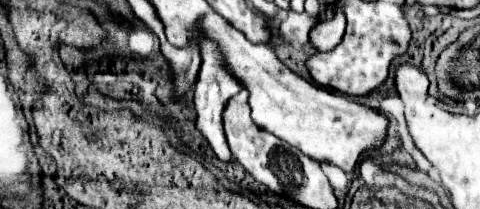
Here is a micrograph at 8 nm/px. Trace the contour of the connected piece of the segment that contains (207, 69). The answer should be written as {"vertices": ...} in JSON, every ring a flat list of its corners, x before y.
{"vertices":[[202,42,202,68,196,80,196,90,194,90,194,110,196,110,196,128,198,132,208,140,212,152,216,154,216,158,220,162,236,162,228,144,226,144,226,136,224,136,224,124,222,124,222,114,224,114,224,106,228,104,228,98,232,98,234,94,238,94,242,90,240,82,236,82,236,78,232,78,224,66,220,64,220,54,216,50,216,46,212,42]]}

